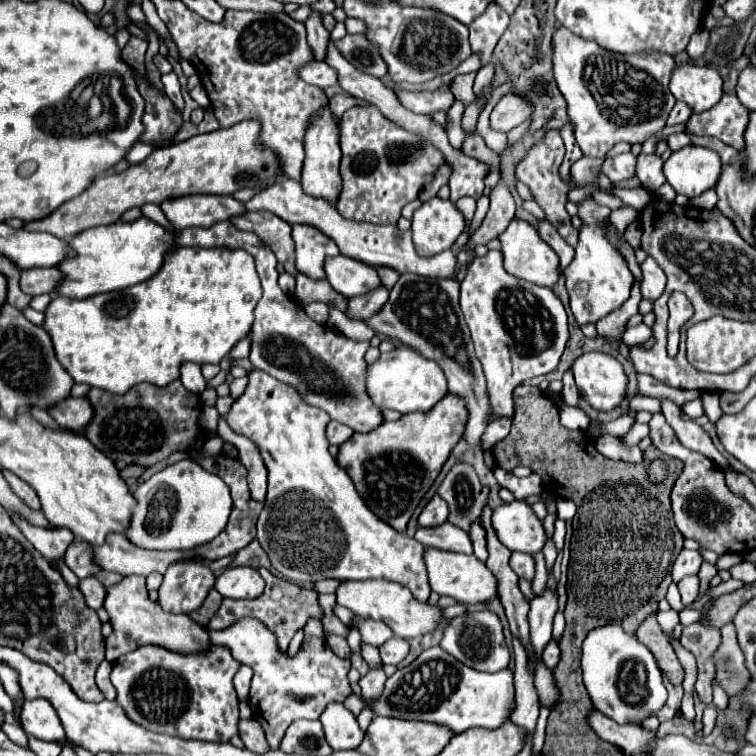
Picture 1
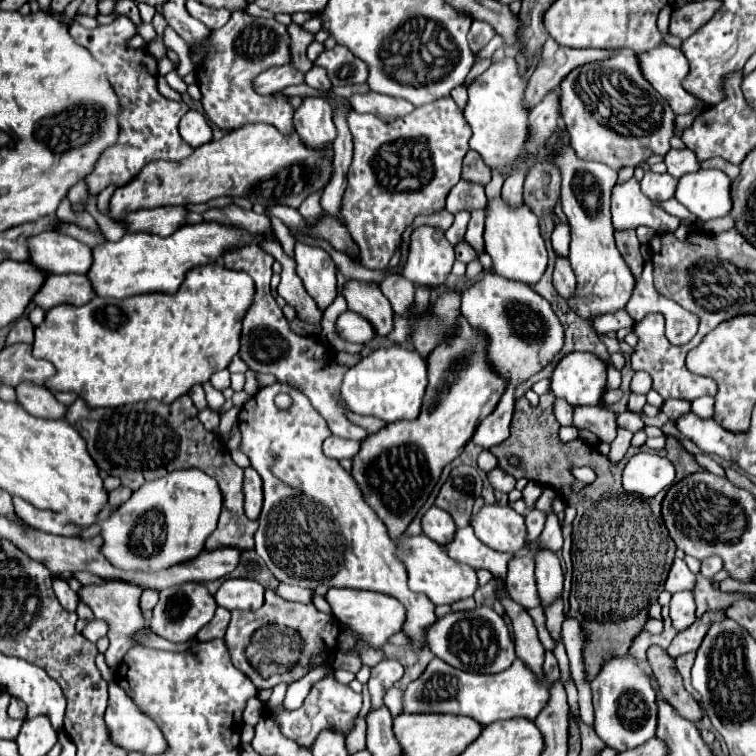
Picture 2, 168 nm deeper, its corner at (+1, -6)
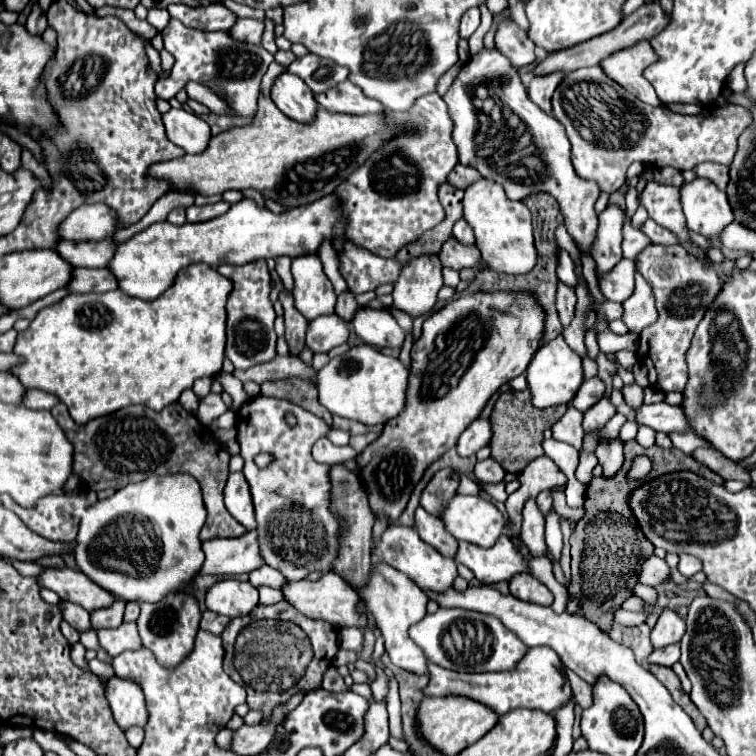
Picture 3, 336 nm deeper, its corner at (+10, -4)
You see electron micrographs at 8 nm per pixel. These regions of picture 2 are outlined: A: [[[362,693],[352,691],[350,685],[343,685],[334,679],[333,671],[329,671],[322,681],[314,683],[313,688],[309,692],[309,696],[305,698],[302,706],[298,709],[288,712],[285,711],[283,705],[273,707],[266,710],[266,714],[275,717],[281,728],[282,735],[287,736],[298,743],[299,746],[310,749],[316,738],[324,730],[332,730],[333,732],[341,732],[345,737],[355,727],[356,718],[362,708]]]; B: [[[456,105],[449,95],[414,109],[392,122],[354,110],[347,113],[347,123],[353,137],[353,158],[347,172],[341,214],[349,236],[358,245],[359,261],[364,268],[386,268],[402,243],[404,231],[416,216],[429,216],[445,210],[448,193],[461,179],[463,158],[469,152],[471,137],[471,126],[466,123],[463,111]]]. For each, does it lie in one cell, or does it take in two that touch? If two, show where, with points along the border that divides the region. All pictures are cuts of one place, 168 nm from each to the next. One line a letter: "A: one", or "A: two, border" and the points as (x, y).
A: one
B: one

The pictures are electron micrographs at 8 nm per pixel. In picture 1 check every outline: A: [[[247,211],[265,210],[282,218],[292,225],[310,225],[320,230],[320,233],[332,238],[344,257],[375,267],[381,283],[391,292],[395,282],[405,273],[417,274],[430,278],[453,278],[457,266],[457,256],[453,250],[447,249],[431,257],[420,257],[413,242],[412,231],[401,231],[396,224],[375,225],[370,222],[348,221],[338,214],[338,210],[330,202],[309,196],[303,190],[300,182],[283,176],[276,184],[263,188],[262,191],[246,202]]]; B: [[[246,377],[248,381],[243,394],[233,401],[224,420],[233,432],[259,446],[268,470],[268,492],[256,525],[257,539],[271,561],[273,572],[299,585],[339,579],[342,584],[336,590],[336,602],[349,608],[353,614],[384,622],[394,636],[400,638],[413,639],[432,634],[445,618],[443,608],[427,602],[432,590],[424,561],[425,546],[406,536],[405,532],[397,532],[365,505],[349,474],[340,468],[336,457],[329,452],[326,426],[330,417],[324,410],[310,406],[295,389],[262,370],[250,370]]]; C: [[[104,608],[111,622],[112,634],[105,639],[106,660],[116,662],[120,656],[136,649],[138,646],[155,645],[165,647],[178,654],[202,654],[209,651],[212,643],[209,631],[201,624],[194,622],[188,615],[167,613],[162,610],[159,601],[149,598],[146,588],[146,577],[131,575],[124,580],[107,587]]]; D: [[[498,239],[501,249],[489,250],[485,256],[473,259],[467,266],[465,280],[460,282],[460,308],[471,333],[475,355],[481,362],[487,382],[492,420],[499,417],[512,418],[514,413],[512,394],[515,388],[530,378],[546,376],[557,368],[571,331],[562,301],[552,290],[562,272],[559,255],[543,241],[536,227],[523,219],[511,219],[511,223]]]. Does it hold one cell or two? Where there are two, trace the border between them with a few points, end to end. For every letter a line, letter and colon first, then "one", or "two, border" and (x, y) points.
A: two, border (375, 267), (387, 265), (402, 275)
B: two, border (342, 581), (368, 578), (392, 580), (404, 585), (418, 599), (426, 601)
C: one
D: two, border (500, 249), (503, 256), (503, 266), (508, 272), (537, 285), (552, 288)

